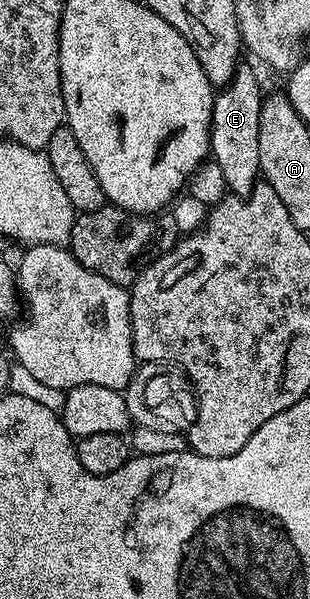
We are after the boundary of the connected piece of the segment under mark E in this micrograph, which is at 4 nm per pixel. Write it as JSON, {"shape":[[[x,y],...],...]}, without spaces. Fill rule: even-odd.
{"shape":[[[247,64],[239,65],[233,80],[215,94],[215,103],[211,113],[211,152],[210,157],[221,164],[225,172],[225,184],[235,196],[246,196],[260,181],[259,133],[261,132],[261,108],[265,90],[259,87],[259,78],[255,70]]]}

